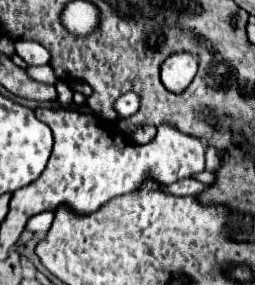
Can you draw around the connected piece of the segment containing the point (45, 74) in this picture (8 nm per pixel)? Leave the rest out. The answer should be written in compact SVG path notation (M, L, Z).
M29 66L27 68L27 76L31 78L31 80L41 80L41 82L45 82L45 84L55 85L57 82L57 78L55 74L53 75L53 70L51 70L51 66Z

